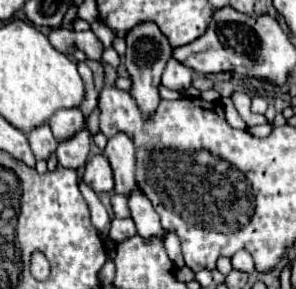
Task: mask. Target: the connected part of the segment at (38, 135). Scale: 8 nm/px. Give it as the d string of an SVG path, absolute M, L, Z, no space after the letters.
M43 125L43 127L33 129L29 133L29 143L31 143L31 149L33 149L35 159L47 161L49 155L53 155L57 151L57 141L55 141L49 125Z

